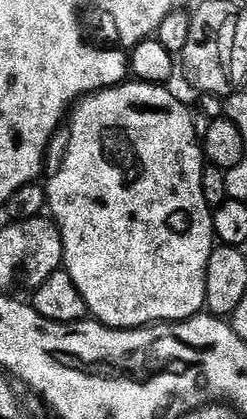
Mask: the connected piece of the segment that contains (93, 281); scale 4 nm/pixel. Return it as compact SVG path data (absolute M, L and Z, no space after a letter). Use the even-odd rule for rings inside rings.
M127 79L121 85L100 89L77 102L68 121L70 138L66 141L66 154L63 155L54 178L46 185L46 201L50 204L51 213L49 216L53 224L57 225L59 235L62 236L64 272L70 276L72 283L76 283L89 316L110 329L145 329L148 325L187 321L190 317L197 317L206 309L205 273L209 257L216 248L216 238L214 214L204 199L202 190L204 154L199 130L194 130L193 115L186 110L185 103L177 101L166 88L165 84L150 85L147 81Z

